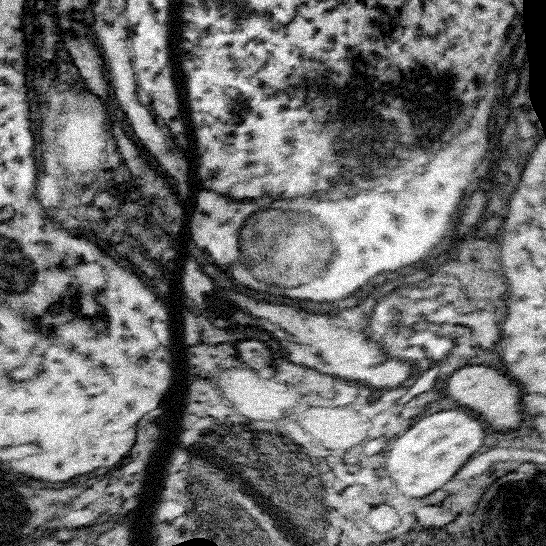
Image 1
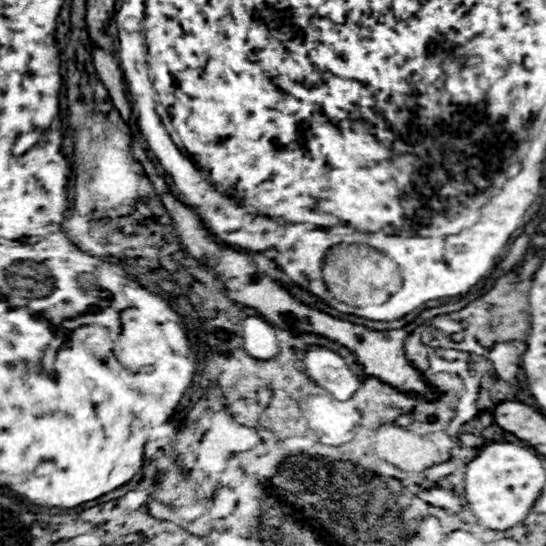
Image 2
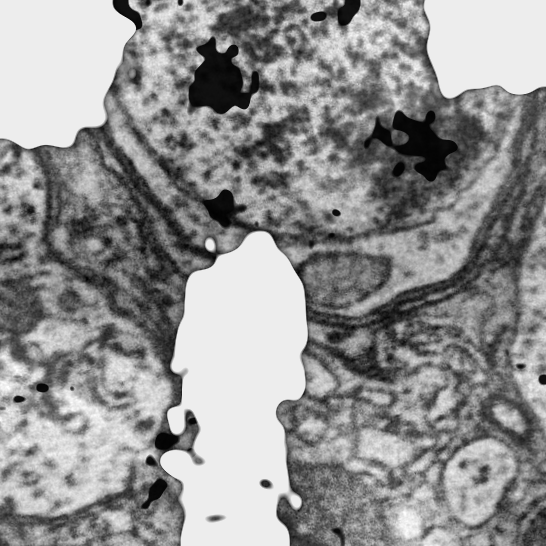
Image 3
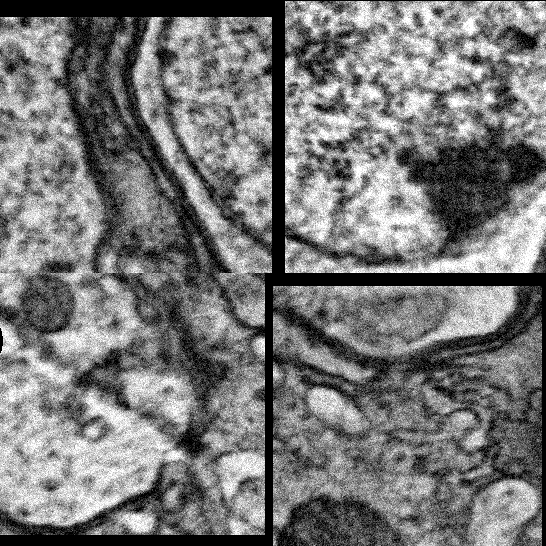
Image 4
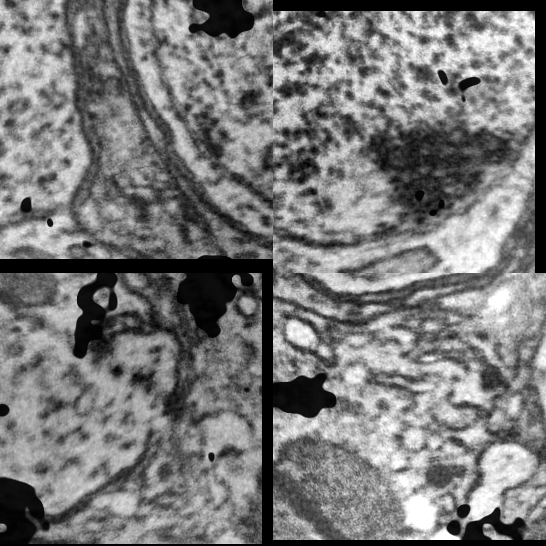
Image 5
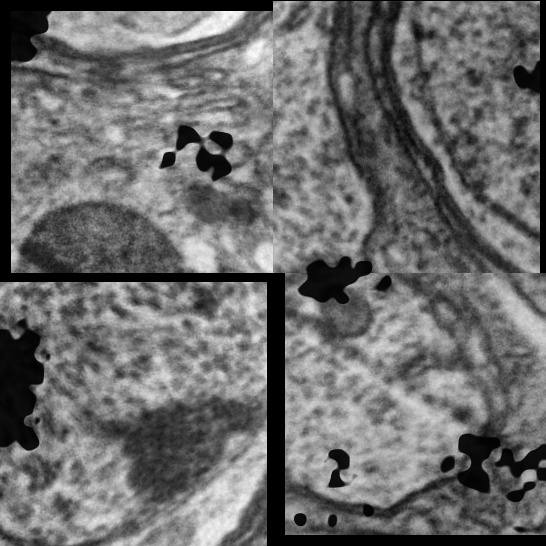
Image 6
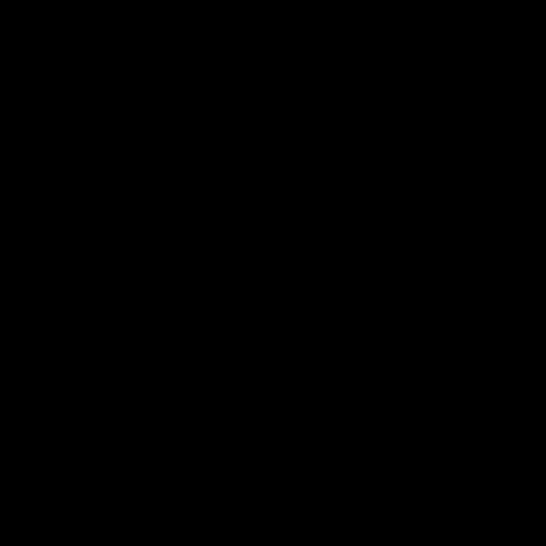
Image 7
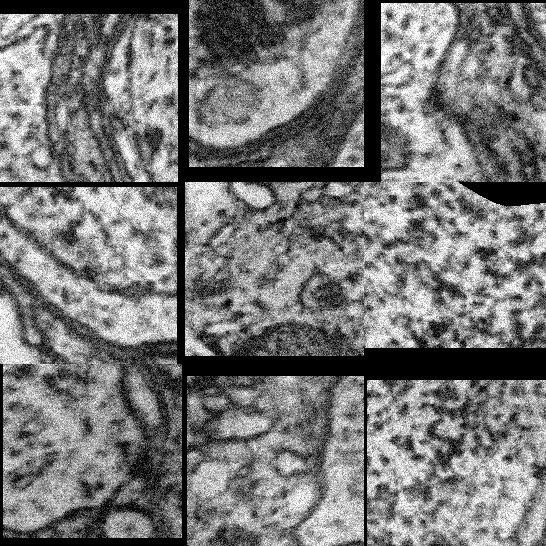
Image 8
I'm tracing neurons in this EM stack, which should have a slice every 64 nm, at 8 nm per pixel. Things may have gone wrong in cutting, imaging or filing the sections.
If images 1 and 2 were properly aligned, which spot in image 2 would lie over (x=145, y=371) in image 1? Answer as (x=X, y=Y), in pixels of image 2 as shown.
(x=156, y=379)

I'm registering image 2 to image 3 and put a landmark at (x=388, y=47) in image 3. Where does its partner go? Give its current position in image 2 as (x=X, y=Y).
(x=418, y=46)

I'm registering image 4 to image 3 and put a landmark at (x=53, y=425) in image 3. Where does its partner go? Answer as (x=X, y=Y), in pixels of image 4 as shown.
(x=74, y=431)

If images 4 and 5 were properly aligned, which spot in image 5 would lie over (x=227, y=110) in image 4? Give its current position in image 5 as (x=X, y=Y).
(x=215, y=58)

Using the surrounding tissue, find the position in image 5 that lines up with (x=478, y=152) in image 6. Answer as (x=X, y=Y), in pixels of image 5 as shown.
(x=212, y=122)

